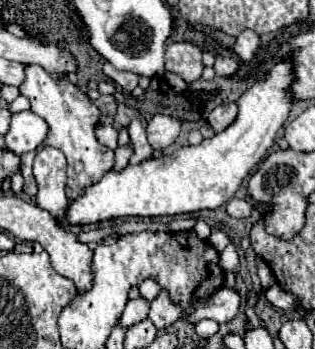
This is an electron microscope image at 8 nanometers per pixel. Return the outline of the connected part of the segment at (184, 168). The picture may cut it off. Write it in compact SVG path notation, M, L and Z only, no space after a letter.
M291 59L277 61L237 99L239 113L225 131L203 139L197 147L179 147L173 155L127 165L123 171L109 171L99 183L91 185L85 195L71 201L63 225L85 225L133 215L181 215L221 207L237 193L243 179L271 149L293 105L293 81L295 63Z

